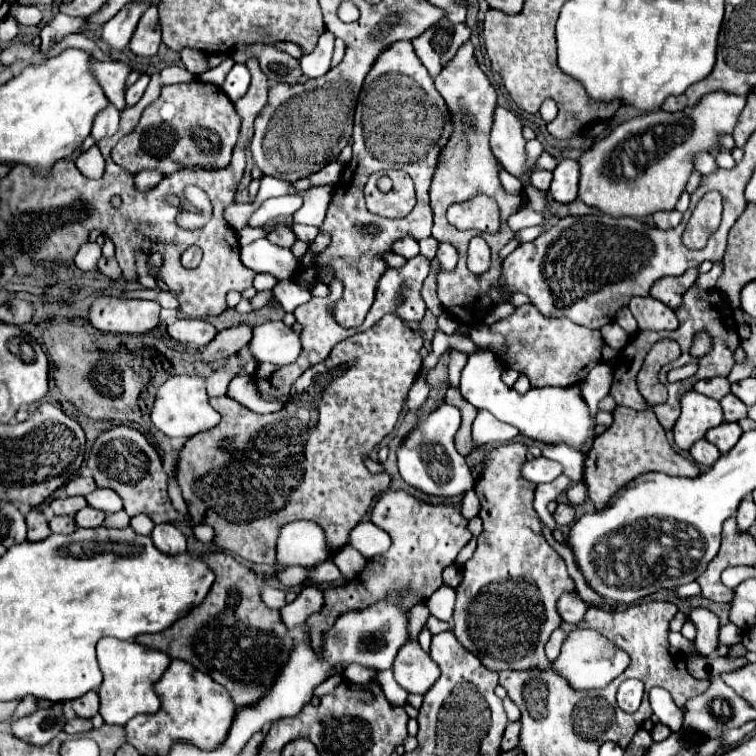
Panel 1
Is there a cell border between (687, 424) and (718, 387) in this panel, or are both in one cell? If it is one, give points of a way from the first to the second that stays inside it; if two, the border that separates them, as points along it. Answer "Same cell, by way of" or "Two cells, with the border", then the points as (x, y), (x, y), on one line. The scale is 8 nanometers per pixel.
Two cells, with the border (693, 389), (695, 389), (695, 392), (703, 394), (703, 396), (708, 396), (709, 398), (713, 398), (713, 400), (720, 401)

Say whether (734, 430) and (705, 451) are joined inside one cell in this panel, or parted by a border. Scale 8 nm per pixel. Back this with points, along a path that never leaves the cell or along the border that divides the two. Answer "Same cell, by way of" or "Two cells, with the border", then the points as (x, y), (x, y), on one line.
Two cells, with the border (705, 437), (709, 442), (711, 442), (711, 444), (717, 446), (717, 448), (721, 451), (722, 455)

